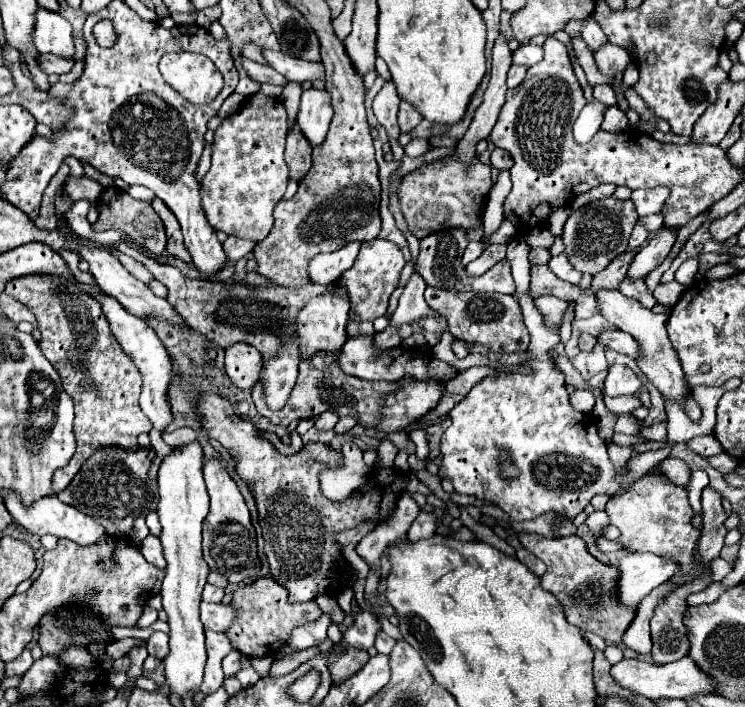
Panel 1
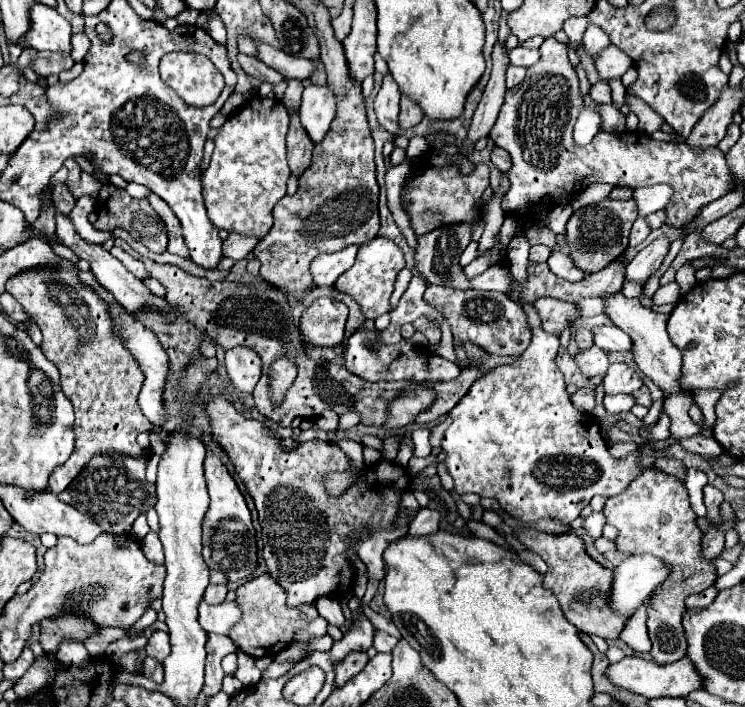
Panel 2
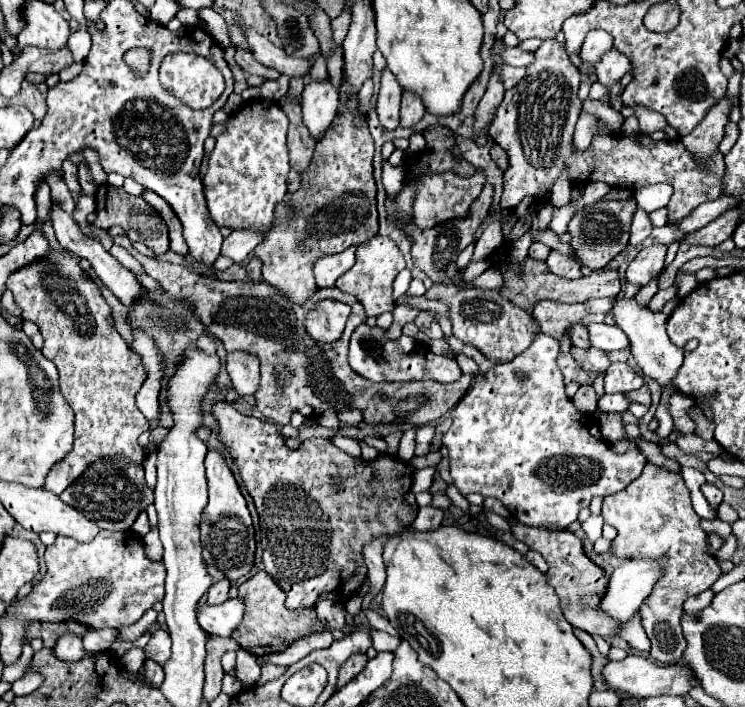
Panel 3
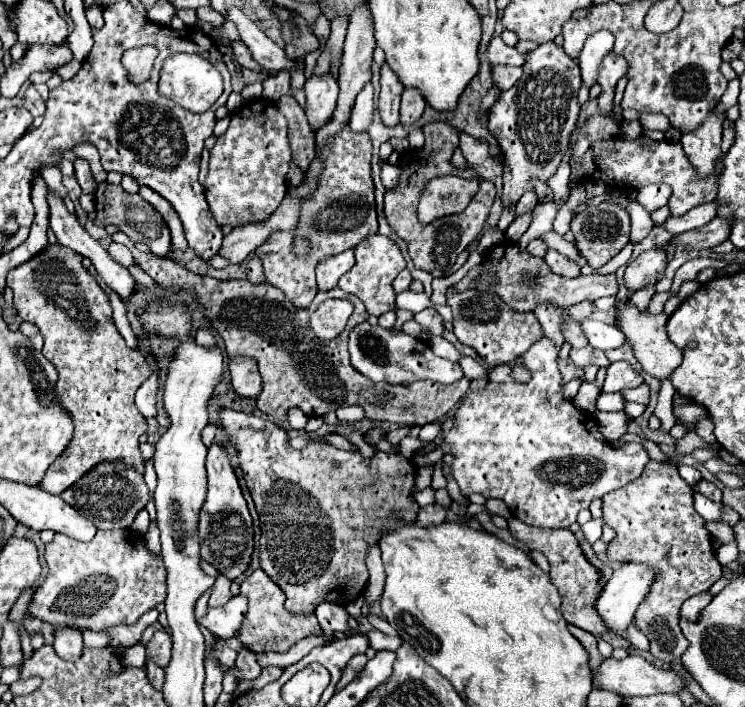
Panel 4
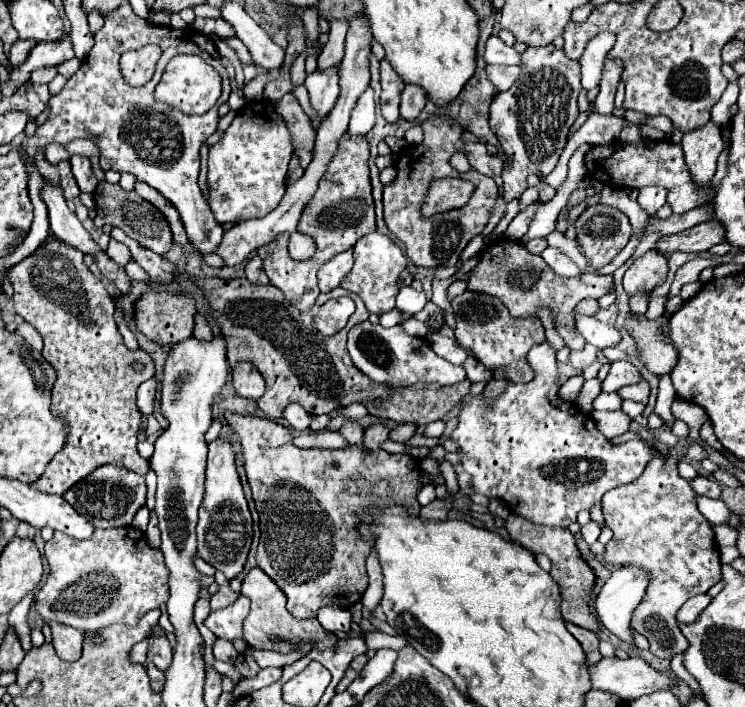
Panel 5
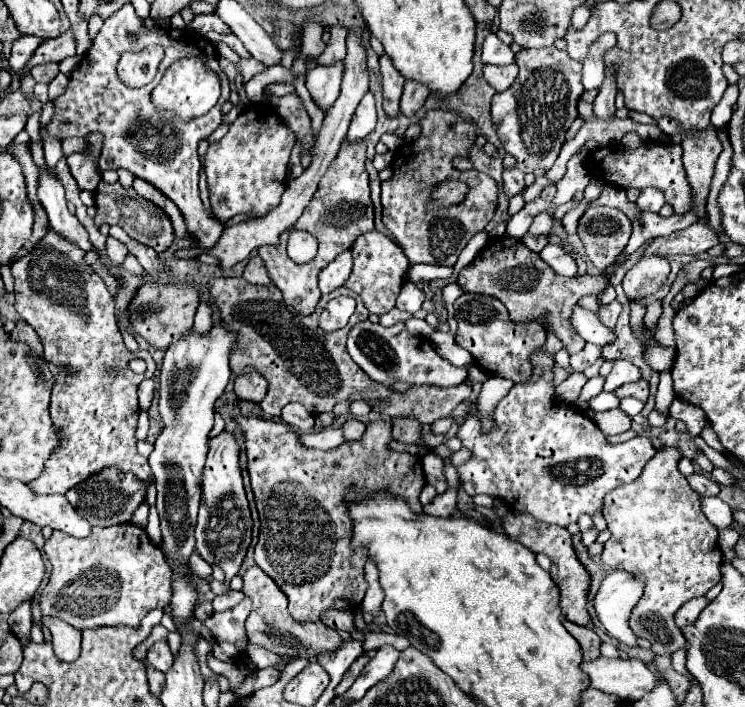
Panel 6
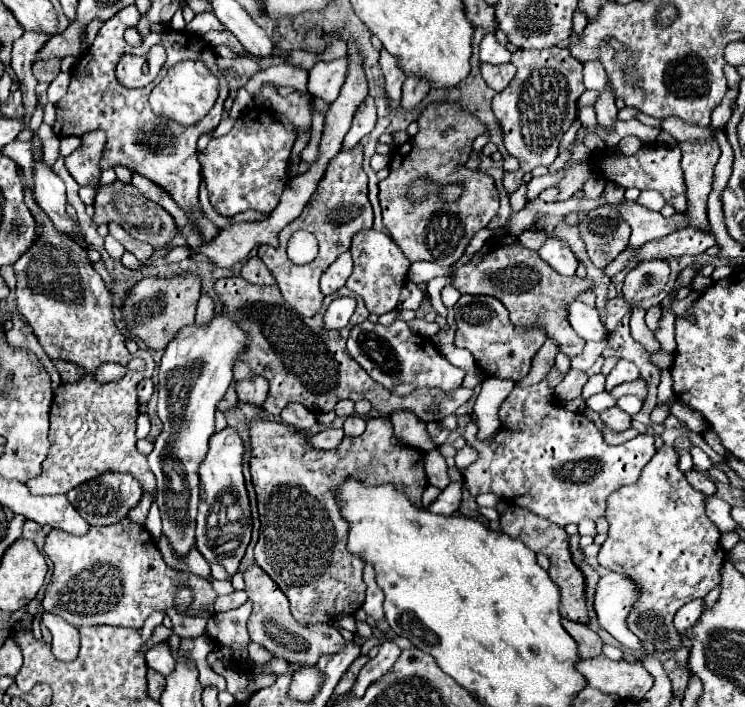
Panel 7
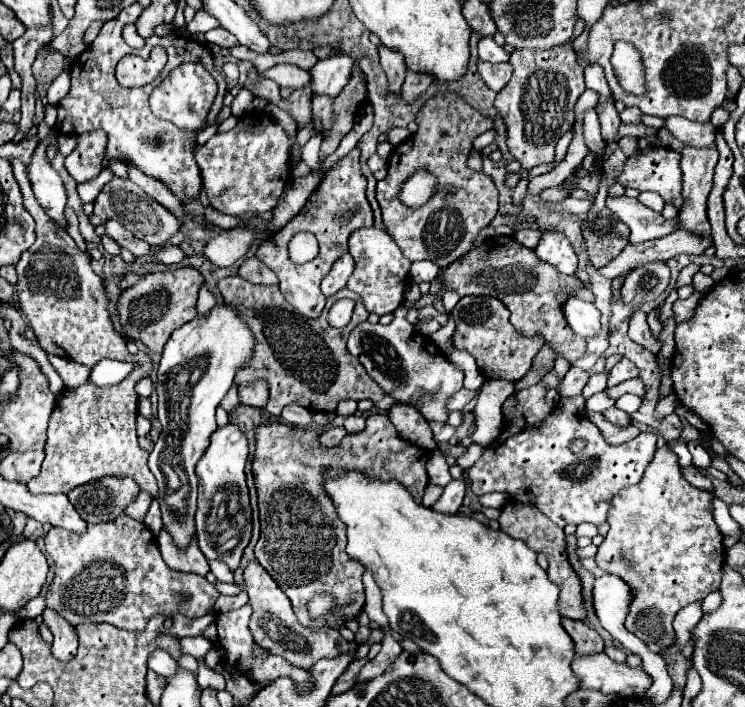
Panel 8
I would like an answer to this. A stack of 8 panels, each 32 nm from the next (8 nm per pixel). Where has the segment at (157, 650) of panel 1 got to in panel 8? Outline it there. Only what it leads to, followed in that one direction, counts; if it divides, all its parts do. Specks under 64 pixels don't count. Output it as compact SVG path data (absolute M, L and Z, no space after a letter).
M152 652L152 656L148 658L148 668L164 678L172 678L180 666L168 652Z

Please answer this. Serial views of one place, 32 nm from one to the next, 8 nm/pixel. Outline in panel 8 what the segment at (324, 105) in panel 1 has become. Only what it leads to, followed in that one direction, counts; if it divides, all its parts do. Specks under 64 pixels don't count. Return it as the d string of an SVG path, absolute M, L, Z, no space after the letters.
M342 52L332 54L330 58L318 60L314 64L314 68L310 70L314 94L338 96L342 92L342 88L348 84L354 64L356 64L356 60Z

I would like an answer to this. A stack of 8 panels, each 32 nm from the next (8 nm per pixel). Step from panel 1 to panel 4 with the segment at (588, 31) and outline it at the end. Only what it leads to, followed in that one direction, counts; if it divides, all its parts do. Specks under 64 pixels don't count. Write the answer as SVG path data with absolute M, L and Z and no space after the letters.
M600 30L592 36L588 36L584 50L580 54L580 70L582 70L582 86L592 88L598 82L598 70L602 64L602 58L612 50L614 36L608 30Z

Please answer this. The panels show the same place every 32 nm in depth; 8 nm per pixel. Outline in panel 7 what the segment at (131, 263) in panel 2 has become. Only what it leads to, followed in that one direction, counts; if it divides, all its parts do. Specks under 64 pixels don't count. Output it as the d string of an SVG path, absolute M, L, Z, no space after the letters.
M106 236L106 252L108 252L108 256L110 258L114 258L114 260L120 260L122 258L122 254L124 254L124 246L122 244L118 244L112 236Z

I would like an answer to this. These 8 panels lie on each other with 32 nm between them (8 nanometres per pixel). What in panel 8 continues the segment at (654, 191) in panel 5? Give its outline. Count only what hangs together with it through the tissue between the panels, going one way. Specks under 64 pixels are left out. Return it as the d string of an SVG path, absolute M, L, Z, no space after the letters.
M642 192L642 194L638 196L638 200L640 200L646 208L650 208L650 210L654 210L654 212L662 212L662 208L664 208L664 200L662 200L660 194L656 194L656 192Z

